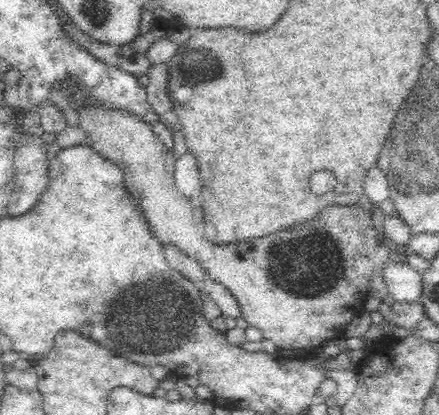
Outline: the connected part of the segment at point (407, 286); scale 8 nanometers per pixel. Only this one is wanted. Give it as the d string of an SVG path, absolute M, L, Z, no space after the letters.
M389 263L382 276L388 288L389 301L402 305L414 305L421 301L423 279L408 263Z

